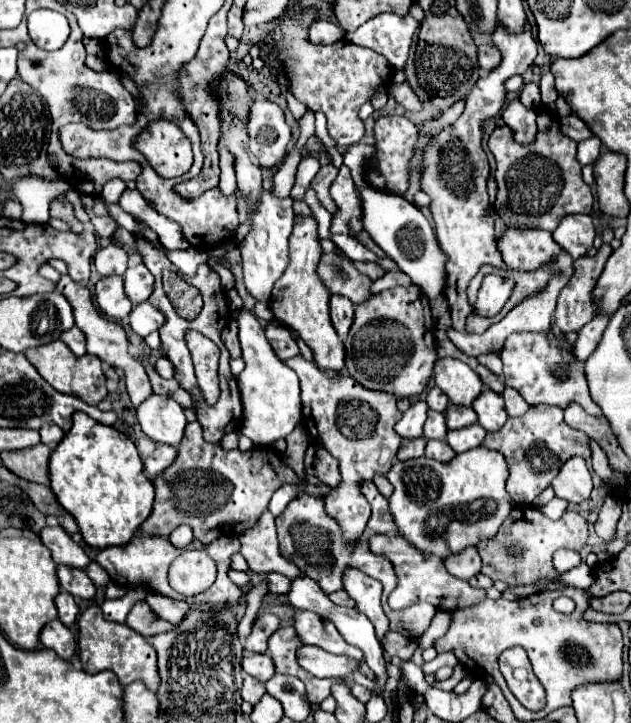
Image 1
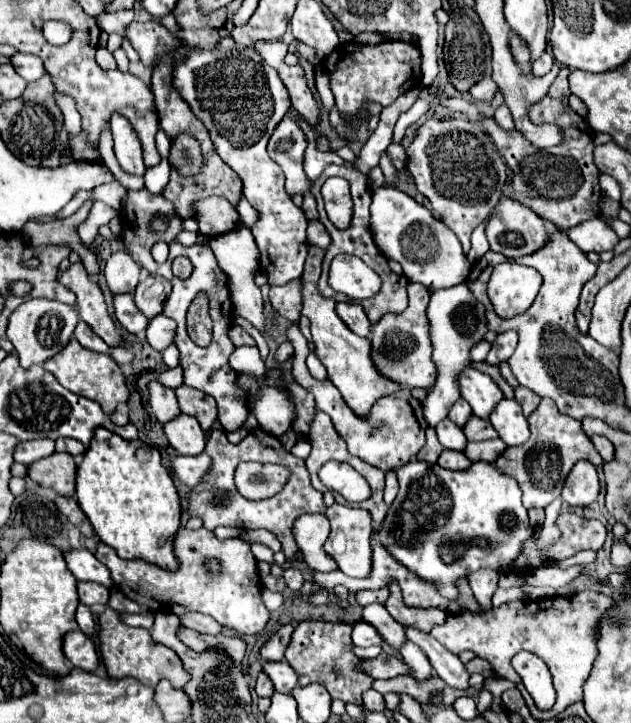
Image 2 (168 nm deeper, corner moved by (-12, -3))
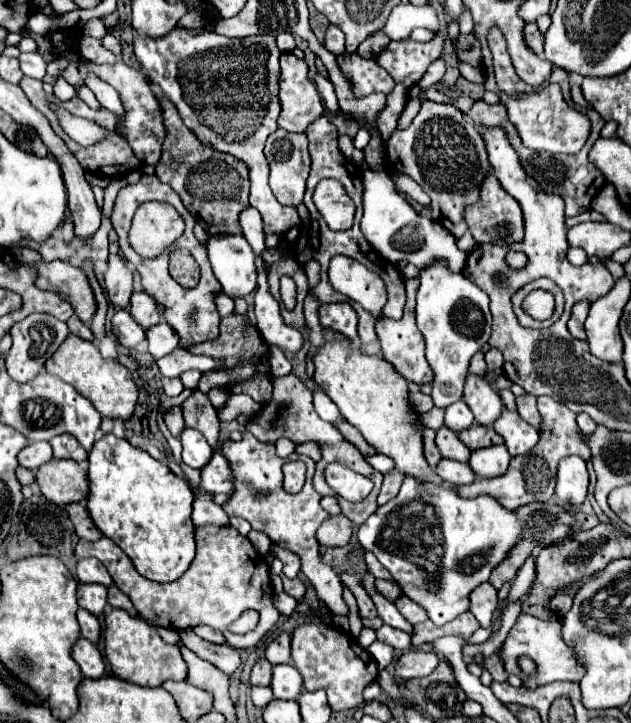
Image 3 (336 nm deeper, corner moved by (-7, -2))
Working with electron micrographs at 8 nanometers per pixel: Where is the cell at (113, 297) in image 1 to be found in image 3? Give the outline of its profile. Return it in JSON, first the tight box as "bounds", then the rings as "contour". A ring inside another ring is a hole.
{"bounds":[111,309,145,349],"contour":[[[119,309],[119,311],[115,313],[115,317],[113,317],[111,323],[113,323],[111,331],[113,331],[113,335],[117,337],[119,345],[123,345],[123,347],[127,347],[127,349],[137,347],[137,345],[145,339],[145,329],[143,329],[141,325],[137,325],[137,323],[133,321],[133,317],[131,317],[125,309]]]}

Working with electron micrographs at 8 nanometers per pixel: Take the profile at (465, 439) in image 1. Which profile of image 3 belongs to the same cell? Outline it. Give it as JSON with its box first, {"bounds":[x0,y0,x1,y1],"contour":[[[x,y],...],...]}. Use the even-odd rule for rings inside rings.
{"bounds":[469,445,511,477],"contour":[[[493,445],[471,453],[469,465],[477,477],[499,477],[507,471],[511,455],[505,445]]]}

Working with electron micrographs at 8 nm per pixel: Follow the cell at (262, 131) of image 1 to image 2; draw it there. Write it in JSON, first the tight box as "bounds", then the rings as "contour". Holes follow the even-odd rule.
{"bounds":[268,116,310,194],"contour":[[[284,116],[280,126],[276,126],[276,130],[270,136],[268,154],[282,168],[286,176],[288,194],[302,194],[310,188],[302,168],[304,150],[306,150],[306,138],[302,130],[290,116]]]}

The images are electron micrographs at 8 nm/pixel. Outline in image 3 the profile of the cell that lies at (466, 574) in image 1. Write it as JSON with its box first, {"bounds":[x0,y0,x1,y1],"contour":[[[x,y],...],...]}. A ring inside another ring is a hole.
{"bounds":[471,583,497,627],"contour":[[[483,583],[479,585],[479,589],[475,589],[471,593],[471,613],[475,615],[475,619],[479,621],[481,627],[489,627],[493,621],[493,611],[497,609],[497,589],[491,583]]]}

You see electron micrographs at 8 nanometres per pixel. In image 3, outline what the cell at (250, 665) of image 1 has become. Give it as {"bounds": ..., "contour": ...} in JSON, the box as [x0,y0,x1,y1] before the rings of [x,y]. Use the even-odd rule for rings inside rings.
{"bounds":[271,665,303,699],"contour":[[[275,665],[271,691],[277,699],[297,699],[303,691],[303,679],[293,665]]]}

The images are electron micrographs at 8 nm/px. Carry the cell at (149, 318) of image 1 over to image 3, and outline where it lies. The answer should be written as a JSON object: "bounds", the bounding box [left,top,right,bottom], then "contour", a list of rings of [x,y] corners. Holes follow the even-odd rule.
{"bounds":[147,321,179,359],"contour":[[[161,321],[159,325],[147,329],[147,341],[149,341],[149,353],[155,359],[165,357],[173,349],[179,347],[179,335],[177,335],[177,331],[169,323],[165,323],[165,321]]]}

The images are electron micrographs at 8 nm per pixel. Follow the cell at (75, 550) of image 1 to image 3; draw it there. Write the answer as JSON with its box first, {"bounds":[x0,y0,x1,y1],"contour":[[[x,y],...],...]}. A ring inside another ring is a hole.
{"bounds":[77,557,113,587],"contour":[[[93,557],[79,559],[79,563],[77,563],[77,577],[79,577],[81,583],[101,583],[105,587],[109,587],[113,583],[113,579],[107,573],[107,569],[103,567],[103,563],[95,561]]]}

